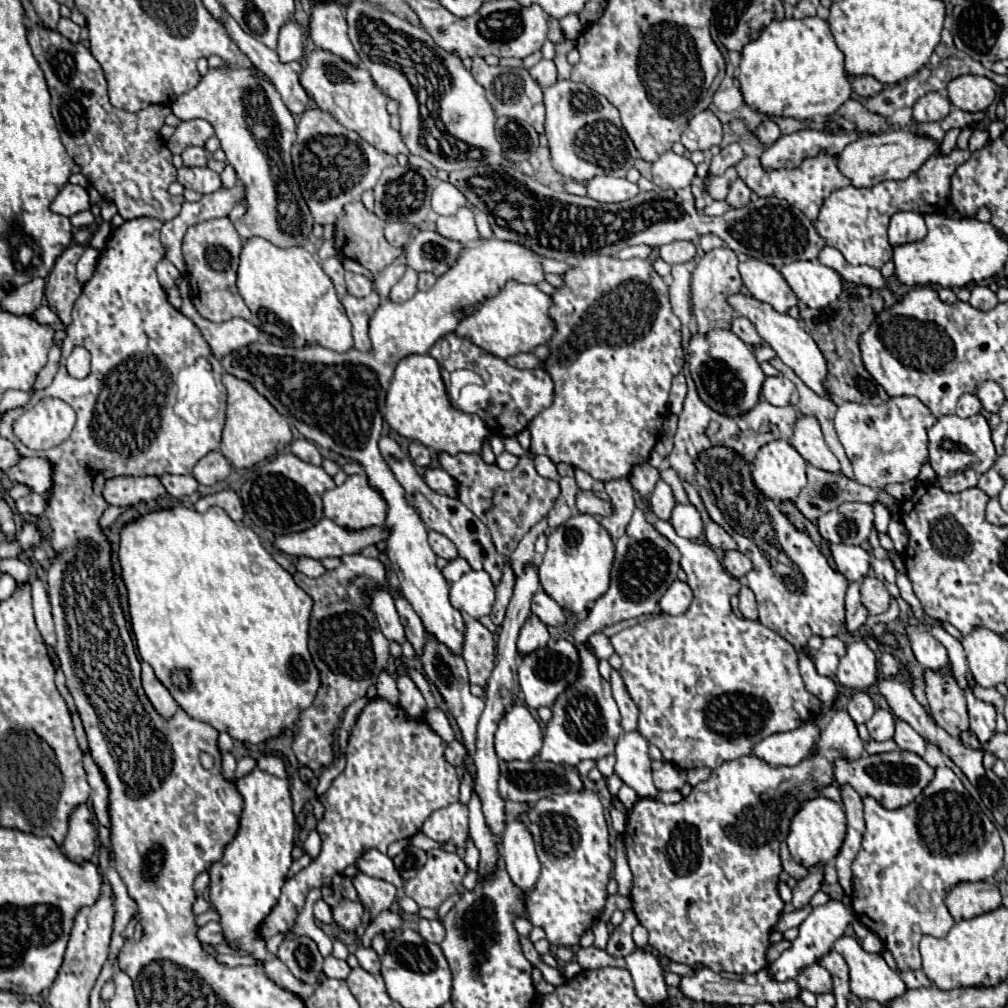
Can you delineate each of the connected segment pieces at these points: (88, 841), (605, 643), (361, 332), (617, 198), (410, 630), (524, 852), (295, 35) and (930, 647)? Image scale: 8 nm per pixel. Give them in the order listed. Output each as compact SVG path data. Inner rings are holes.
M81 804L69 816L69 832L63 842L65 854L75 860L83 862L89 860L97 846L97 832L93 826L93 814L89 812L87 804Z
M593 634L589 638L589 644L593 648L593 652L599 656L599 658L609 658L613 654L613 646L609 642L609 638L605 634Z
M375 289L365 296L365 298L355 298L355 296L341 296L341 304L345 308L345 314L349 318L349 322L353 324L353 340L355 340L355 348L357 350L369 350L369 336L367 336L367 324L369 318L373 314L373 310L377 310L379 306L379 296Z
M597 176L587 182L587 196L597 202L623 202L639 194L637 184L625 178Z
M405 596L395 598L395 608L397 608L397 614L399 614L401 624L405 628L407 640L413 644L417 656L421 656L421 650L425 646L425 628L423 628L421 618L413 610L413 606L409 606L409 600Z
M517 818L507 824L503 834L503 858L507 864L507 872L511 880L523 888L531 890L539 878L539 860L535 854L533 836L529 834L527 826Z
M289 22L281 28L277 54L279 54L281 62L291 62L291 60L303 58L303 38L301 38L301 30L295 22Z
M909 624L907 626L907 638L909 638L913 654L921 666L931 668L931 670L939 670L939 668L945 668L949 664L945 646L931 636L927 626Z

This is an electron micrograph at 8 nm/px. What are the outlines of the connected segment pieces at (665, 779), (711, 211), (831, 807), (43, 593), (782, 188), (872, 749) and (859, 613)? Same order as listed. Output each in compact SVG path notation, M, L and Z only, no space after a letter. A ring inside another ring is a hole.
M665 762L665 768L653 772L653 782L657 790L681 790L681 786L687 782L687 772L671 762Z
M711 200L709 204L707 204L707 208L703 210L703 214L707 214L707 216L721 216L723 212L727 212L731 206L727 204L727 202L717 202L717 200Z
M817 796L811 800L801 802L797 808L797 814L793 816L793 822L789 826L789 836L787 836L787 846L791 856L803 864L805 868L813 864L825 864L829 862L841 848L841 842L845 838L845 814L843 806L837 804L835 800L829 800L825 796Z
M35 578L31 588L33 588L33 610L37 628L45 640L45 644L53 646L55 644L55 632L53 632L53 618L45 582L41 578Z
M819 154L815 158L805 158L801 162L801 166L793 168L793 170L765 170L761 166L761 160L757 156L745 156L739 164L737 164L737 174L739 178L753 188L753 192L757 192L759 196L775 196L775 198L785 198L791 206L797 206L811 222L817 220L817 214L823 206L823 200L839 188L849 186L849 178L845 178L839 170L837 170L837 158L835 156L827 156L827 154Z
M869 740L869 742L865 744L865 750L867 750L869 754L891 752L891 750L895 750L895 748L897 748L897 744L895 744L893 740L887 740L887 742L877 742L877 740Z
M851 582L845 596L845 630L849 634L855 634L857 628L865 624L865 618L867 618L867 608L859 598L859 582Z

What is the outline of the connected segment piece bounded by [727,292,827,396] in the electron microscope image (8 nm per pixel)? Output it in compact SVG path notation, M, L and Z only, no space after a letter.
M741 292L729 294L727 302L733 306L733 310L735 310L739 316L745 316L745 318L749 318L749 320L755 324L759 336L775 350L777 358L781 358L783 364L787 364L789 368L793 368L795 374L797 374L811 390L815 390L815 392L821 394L821 396L827 396L827 390L825 390L823 384L821 384L821 380L823 380L825 374L827 374L825 358L823 358L821 350L817 348L815 340L813 340L805 330L799 328L799 324L797 324L795 318L791 318L789 314L779 314L779 312L773 310L769 304L759 302L757 298L747 296L747 294L741 294Z

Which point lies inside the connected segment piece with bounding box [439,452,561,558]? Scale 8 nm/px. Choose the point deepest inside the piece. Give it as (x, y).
(509, 503)

